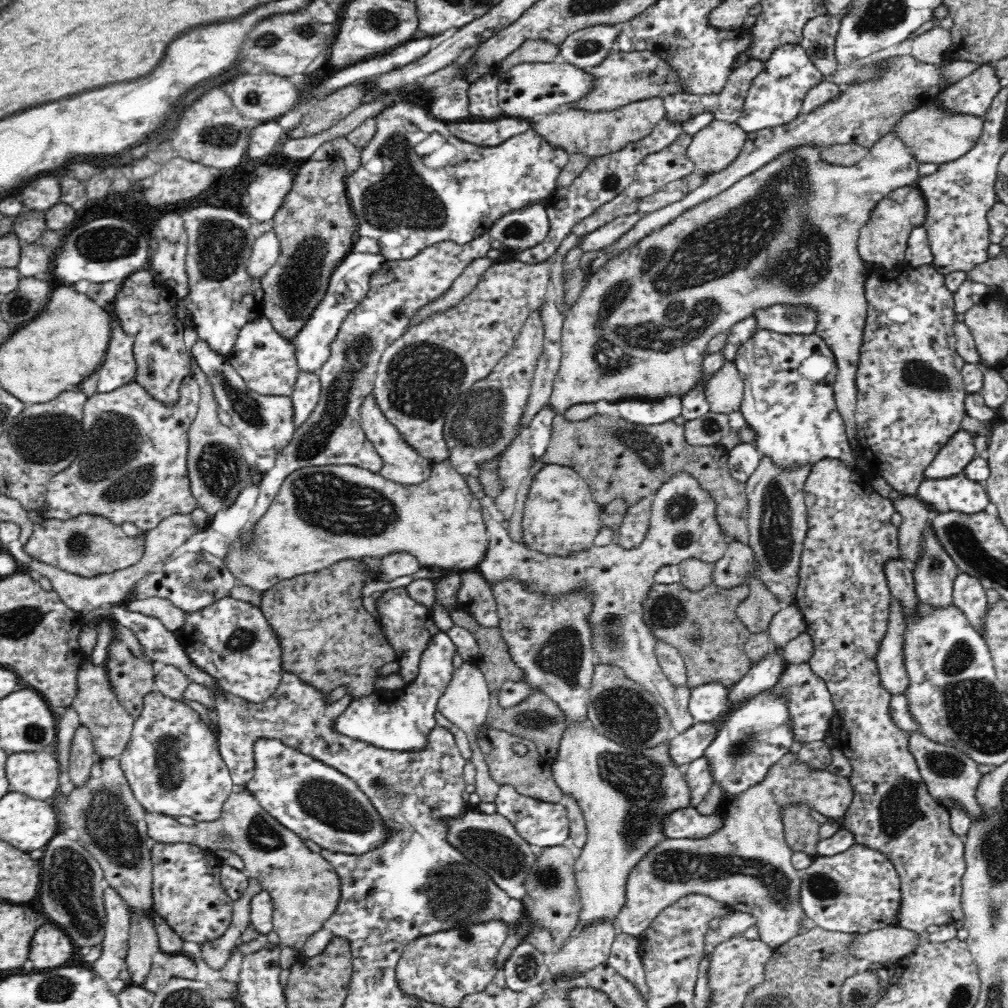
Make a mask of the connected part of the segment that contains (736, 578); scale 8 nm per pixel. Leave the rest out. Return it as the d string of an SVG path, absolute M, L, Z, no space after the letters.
M728 538L724 556L713 563L711 583L718 588L734 588L748 584L749 572L753 569L753 554L749 546L736 539Z

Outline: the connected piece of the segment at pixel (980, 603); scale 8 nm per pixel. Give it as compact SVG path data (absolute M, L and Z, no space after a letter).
M960 572L955 578L953 600L955 607L965 616L969 626L984 639L988 602L986 590L977 578Z

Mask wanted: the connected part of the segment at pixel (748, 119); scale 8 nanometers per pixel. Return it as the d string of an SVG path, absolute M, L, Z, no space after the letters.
M782 44L774 48L764 61L762 72L756 75L748 89L737 123L747 133L791 124L801 116L808 92L824 82L824 75L799 44Z

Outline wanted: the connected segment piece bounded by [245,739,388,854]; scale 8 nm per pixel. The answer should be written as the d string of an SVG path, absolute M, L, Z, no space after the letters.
M276 739L258 740L254 744L254 758L255 773L245 785L246 788L265 811L300 837L313 840L322 849L346 854L366 852L385 839L388 830L383 828L376 809L352 777L346 776L323 760L316 760L316 757Z

